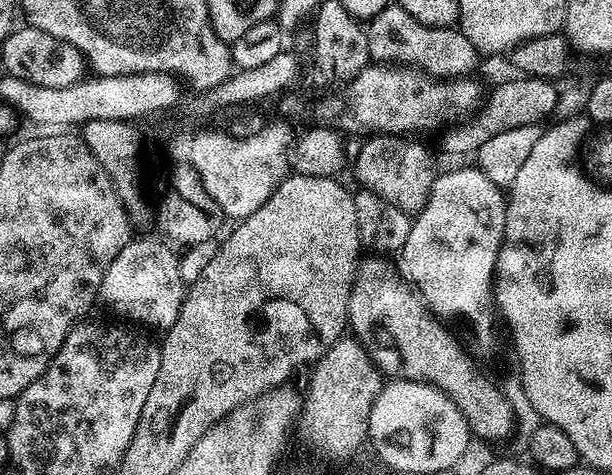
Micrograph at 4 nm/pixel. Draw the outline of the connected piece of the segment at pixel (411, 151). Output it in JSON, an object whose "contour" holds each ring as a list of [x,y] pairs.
{"contour":[[[369,136],[363,141],[364,144],[356,152],[356,176],[363,187],[369,188],[372,195],[385,204],[393,204],[398,210],[409,214],[421,212],[430,198],[432,184],[436,181],[438,167],[436,160],[419,144],[419,139],[408,136]]]}

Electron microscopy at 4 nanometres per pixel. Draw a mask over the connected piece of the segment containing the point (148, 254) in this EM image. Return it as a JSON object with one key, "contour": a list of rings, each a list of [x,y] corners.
{"contour":[[[134,238],[123,247],[114,262],[107,267],[98,293],[101,303],[118,315],[159,330],[167,330],[177,321],[184,301],[186,280],[182,278],[175,249],[165,241]]]}

